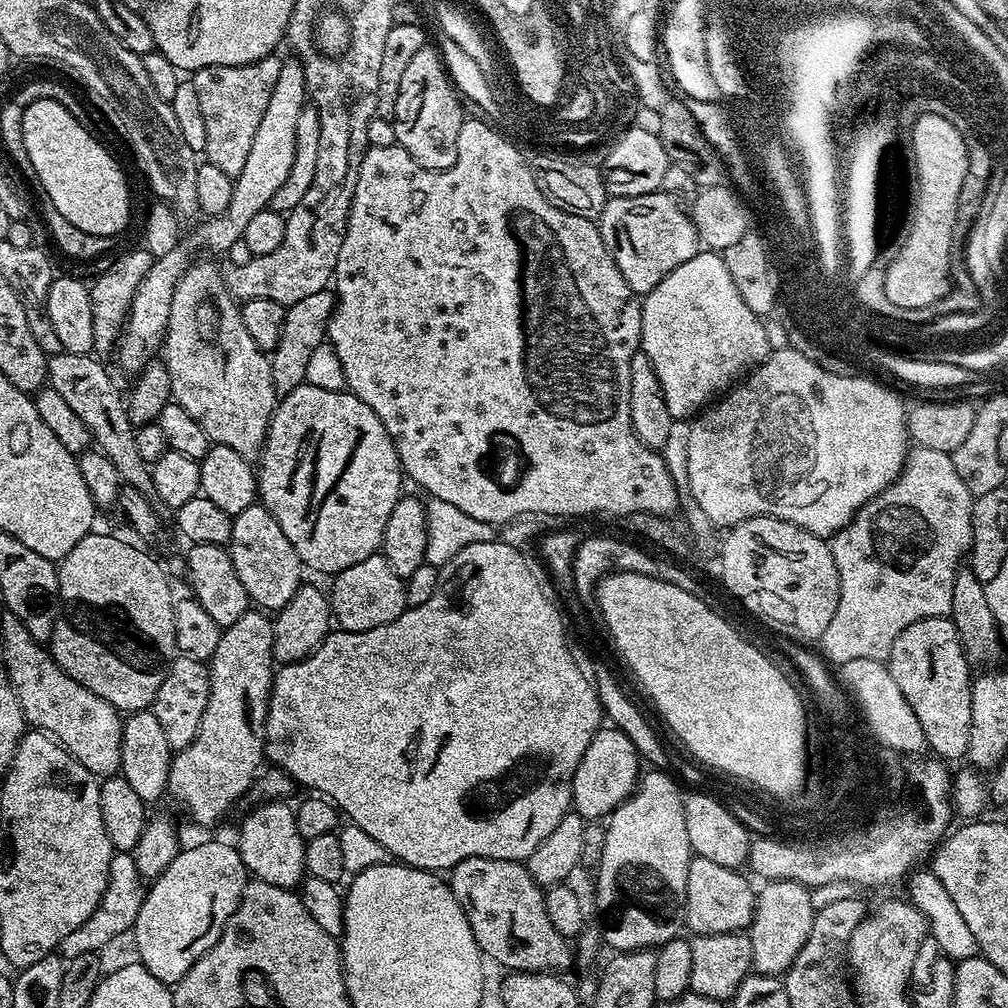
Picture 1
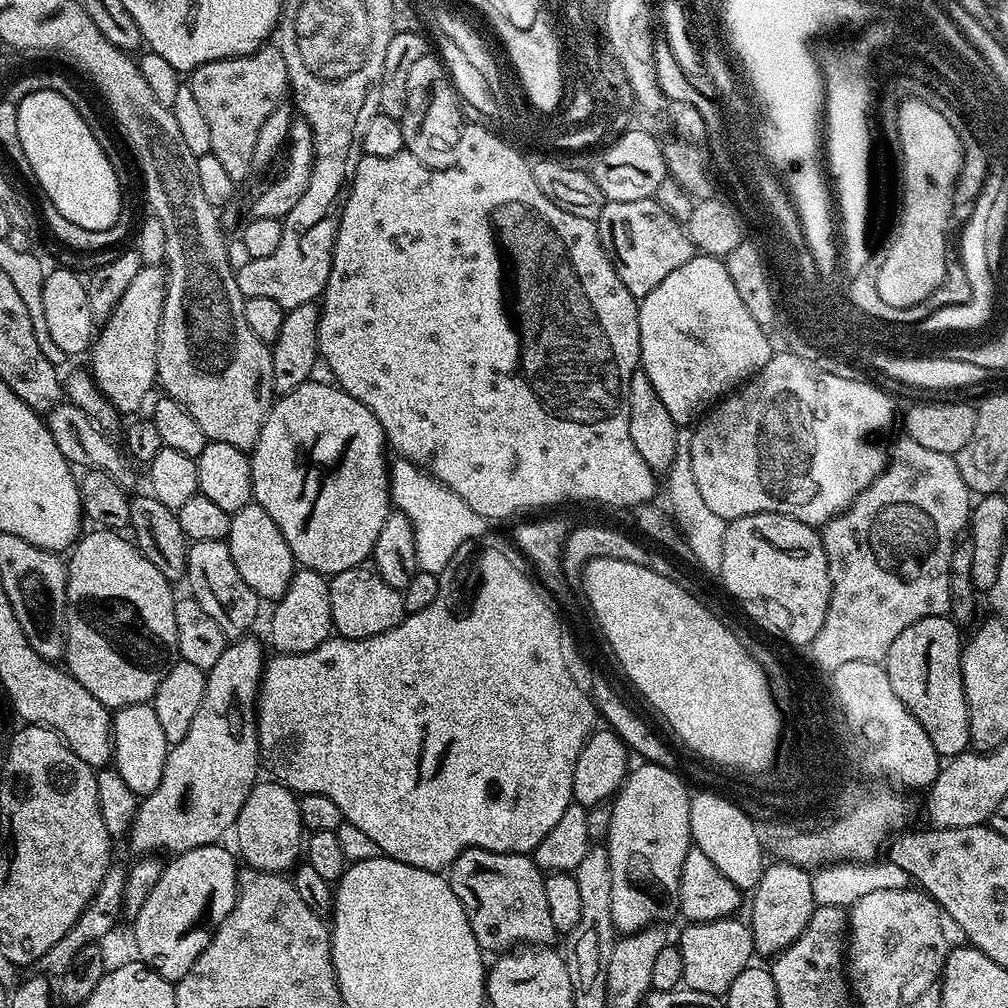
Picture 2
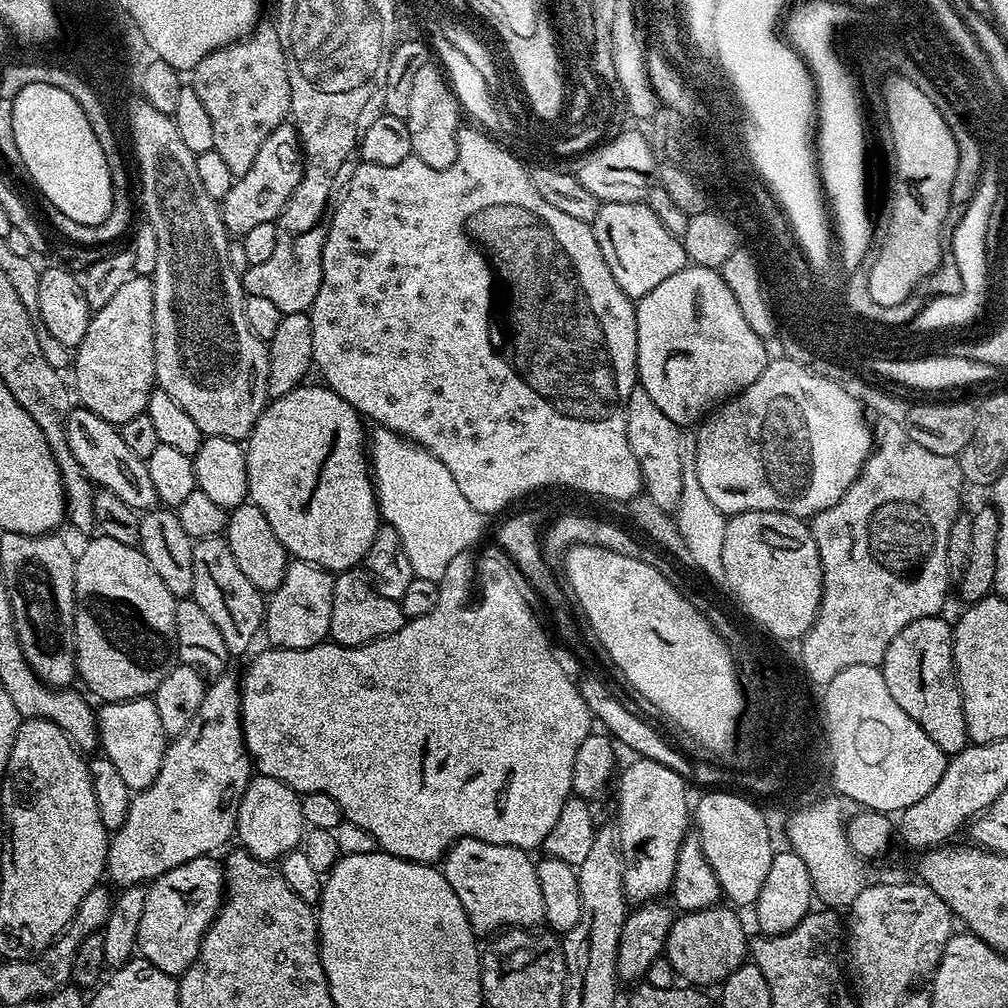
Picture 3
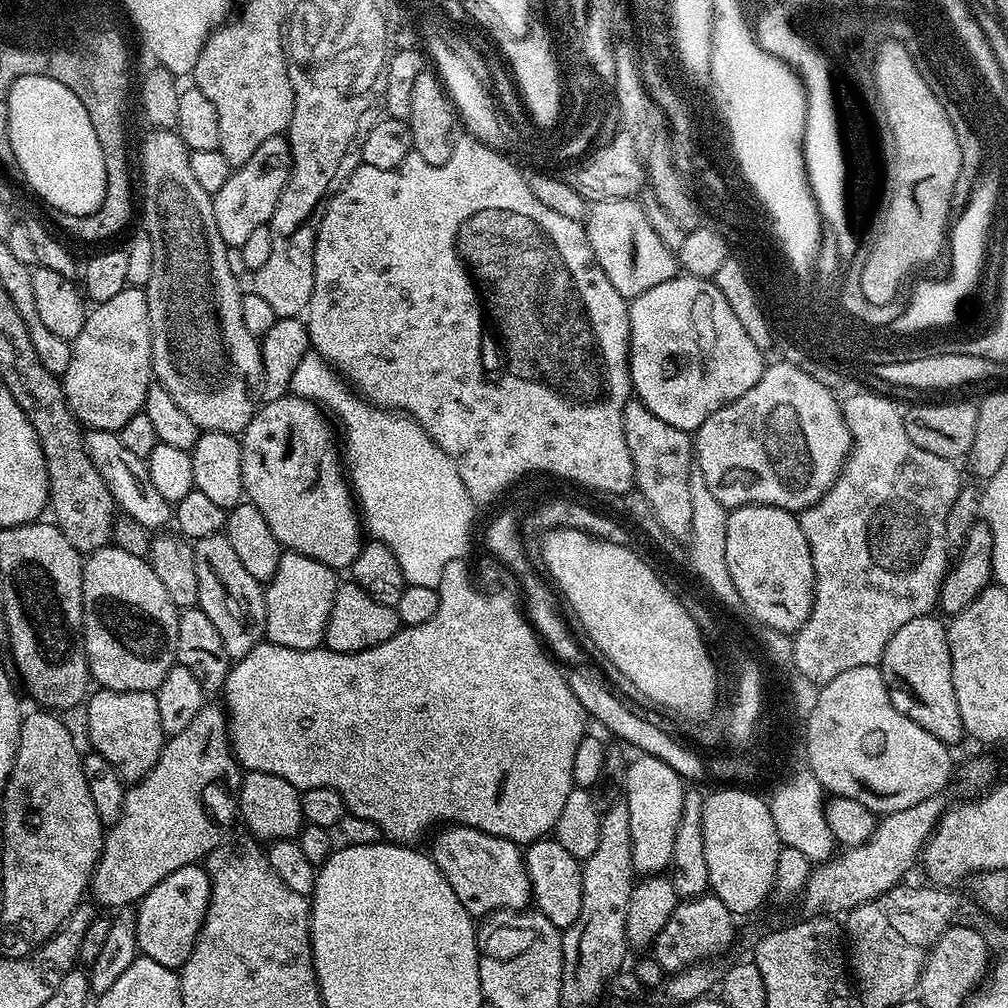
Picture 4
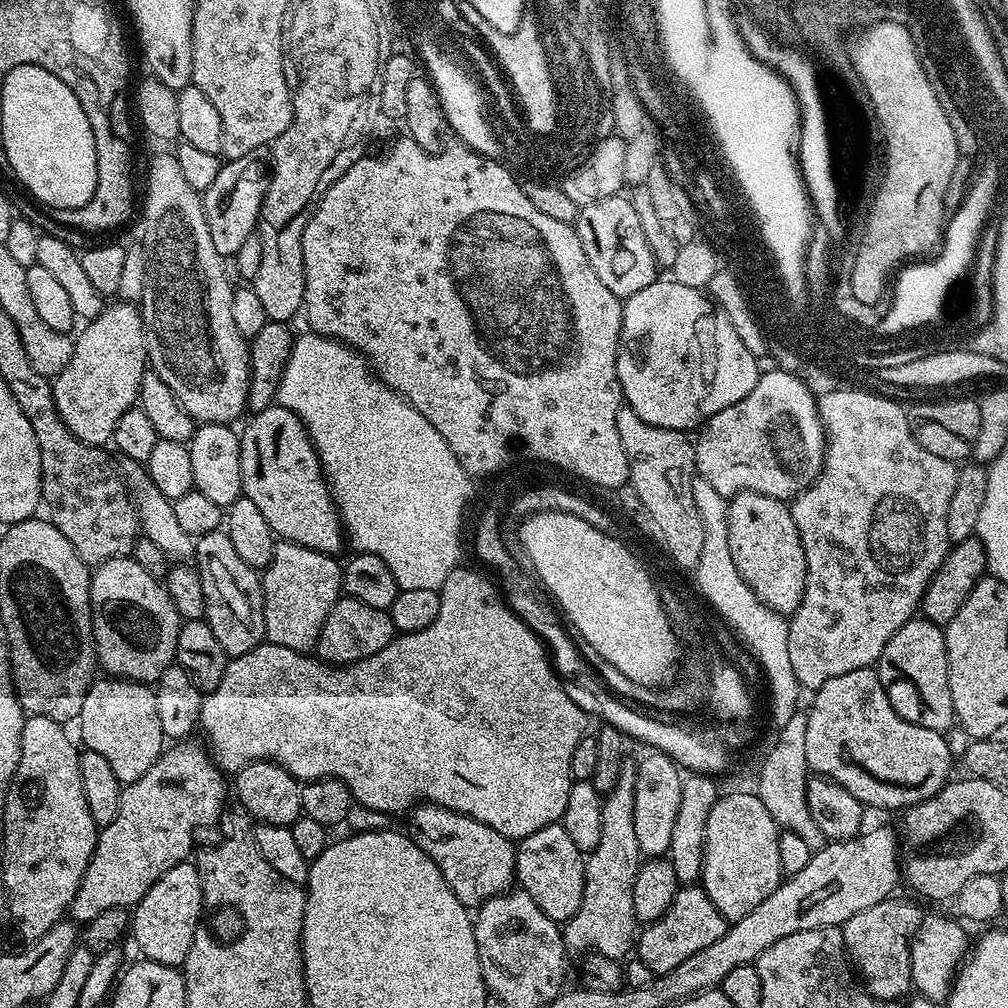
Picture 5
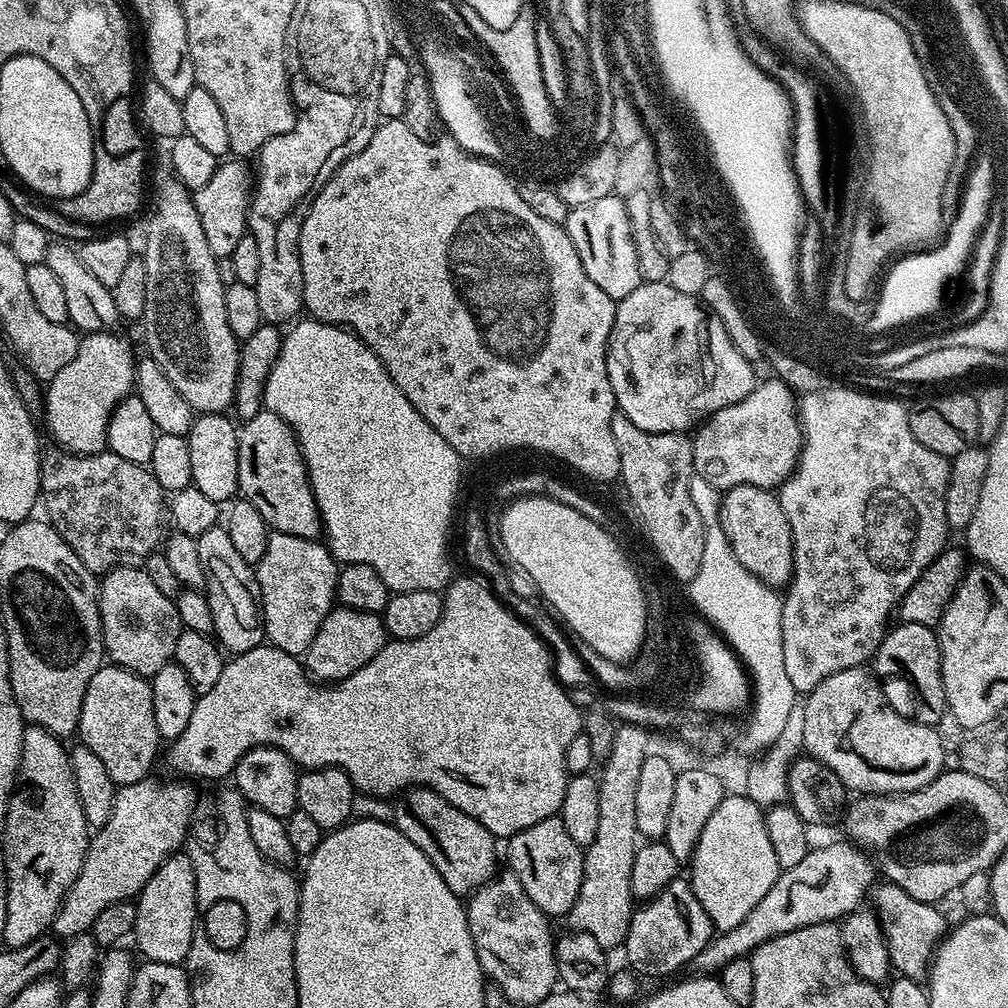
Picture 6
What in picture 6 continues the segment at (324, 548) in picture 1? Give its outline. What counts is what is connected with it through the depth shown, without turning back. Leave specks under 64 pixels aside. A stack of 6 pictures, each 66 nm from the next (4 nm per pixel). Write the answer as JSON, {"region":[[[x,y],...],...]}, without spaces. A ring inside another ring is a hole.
{"region":[[[261,410],[254,418],[243,421],[239,429],[238,442],[238,482],[239,495],[248,500],[258,514],[266,521],[272,532],[294,534],[298,538],[307,540],[317,539],[321,535],[322,525],[320,511],[316,509],[316,499],[312,497],[312,487],[308,481],[308,467],[300,453],[300,444],[296,440],[294,430],[278,414]]]}

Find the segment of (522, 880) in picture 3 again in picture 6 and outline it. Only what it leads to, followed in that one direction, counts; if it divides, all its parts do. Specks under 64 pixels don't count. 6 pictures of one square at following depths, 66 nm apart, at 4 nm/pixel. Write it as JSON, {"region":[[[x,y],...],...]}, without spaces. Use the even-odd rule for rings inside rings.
{"region":[[[419,786],[407,789],[395,801],[394,823],[399,832],[406,834],[406,838],[410,838],[410,842],[414,842],[414,846],[418,846],[418,850],[422,850],[426,858],[430,858],[430,862],[434,862],[434,870],[442,874],[442,882],[450,886],[454,895],[471,897],[476,889],[497,875],[497,837],[486,830],[480,820],[460,812],[458,806],[450,806],[450,802],[446,802],[446,798],[442,798],[434,790]]]}

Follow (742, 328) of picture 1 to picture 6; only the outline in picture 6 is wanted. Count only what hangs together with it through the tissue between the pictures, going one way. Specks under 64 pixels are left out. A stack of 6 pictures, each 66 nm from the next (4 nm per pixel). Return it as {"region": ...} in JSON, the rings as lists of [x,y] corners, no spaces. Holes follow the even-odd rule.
{"region":[[[641,282],[633,292],[626,294],[624,300],[617,303],[614,326],[610,330],[610,338],[608,339],[606,370],[610,374],[610,386],[614,390],[614,398],[616,399],[619,415],[630,418],[630,422],[634,422],[634,426],[638,426],[647,432],[687,433],[689,430],[695,429],[701,422],[707,420],[713,412],[722,410],[726,406],[734,406],[734,402],[742,402],[742,398],[746,398],[746,394],[750,394],[758,383],[754,378],[752,361],[742,358],[742,354],[738,354],[730,334],[726,334],[726,326],[722,326],[719,318],[709,314],[697,297],[690,294],[682,294],[682,290],[674,290],[674,286],[670,286],[667,282],[662,284]]]}

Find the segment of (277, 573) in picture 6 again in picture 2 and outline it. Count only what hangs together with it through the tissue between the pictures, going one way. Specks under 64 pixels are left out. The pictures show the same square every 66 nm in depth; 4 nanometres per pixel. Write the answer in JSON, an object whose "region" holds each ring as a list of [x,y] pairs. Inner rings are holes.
{"region":[[[301,567],[292,575],[290,586],[286,586],[286,594],[275,601],[272,621],[268,624],[268,632],[272,635],[272,644],[280,654],[293,656],[306,654],[333,635],[330,618],[330,590],[328,580],[323,572],[315,572],[313,568]]]}

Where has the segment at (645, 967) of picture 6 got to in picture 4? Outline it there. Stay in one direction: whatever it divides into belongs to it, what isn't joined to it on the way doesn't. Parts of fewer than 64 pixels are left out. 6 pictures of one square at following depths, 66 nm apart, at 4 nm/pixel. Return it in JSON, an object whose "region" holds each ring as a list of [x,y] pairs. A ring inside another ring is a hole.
{"region":[[[705,894],[695,896],[692,900],[681,899],[674,914],[670,914],[670,922],[666,922],[666,926],[662,926],[656,935],[650,948],[651,955],[668,974],[681,972],[692,964],[711,961],[719,952],[724,952],[731,946],[732,939],[736,936],[735,923],[737,921],[732,912],[722,906],[717,896]]]}

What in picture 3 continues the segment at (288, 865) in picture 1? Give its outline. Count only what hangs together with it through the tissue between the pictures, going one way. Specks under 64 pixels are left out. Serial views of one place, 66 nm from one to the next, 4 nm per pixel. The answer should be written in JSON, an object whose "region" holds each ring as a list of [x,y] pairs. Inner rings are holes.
{"region":[[[259,774],[253,775],[246,786],[246,794],[242,794],[242,802],[238,806],[235,835],[240,836],[243,851],[254,858],[269,862],[279,861],[287,852],[295,852],[301,847],[306,825],[302,818],[300,805],[301,793],[296,792],[284,780],[270,778]]]}

